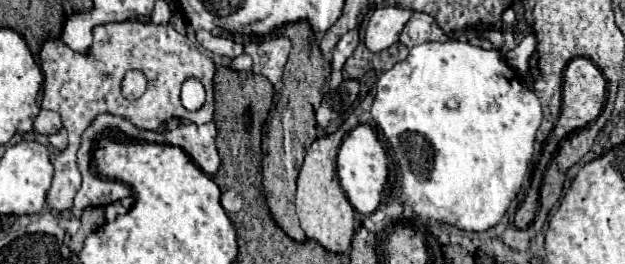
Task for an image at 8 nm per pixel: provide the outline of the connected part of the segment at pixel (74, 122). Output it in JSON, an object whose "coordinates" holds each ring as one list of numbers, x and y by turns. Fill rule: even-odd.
{"coordinates":[[110,22,94,28,94,44,88,54,72,52,62,40,46,40,40,50,40,68,44,72,44,98,42,108,54,110,62,116,62,124,68,130,69,145,53,160,52,188,48,194,48,206,56,212,70,210,76,192,80,190,82,176,76,164,76,152,84,130,100,114,114,114,132,122,138,130,156,130,170,118,186,118,196,124,212,120,214,114,214,90,212,78,216,66,212,58,200,52,200,48,184,34,178,34,170,24,152,22],[128,70,140,70,148,80,148,90,138,100,126,100,120,92,120,82],[188,76,202,80,208,100,200,112,188,112,180,104,180,86]]}

